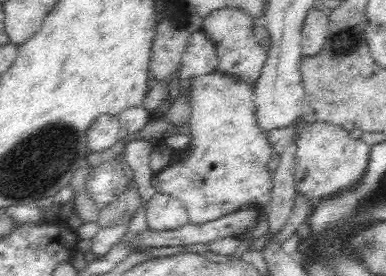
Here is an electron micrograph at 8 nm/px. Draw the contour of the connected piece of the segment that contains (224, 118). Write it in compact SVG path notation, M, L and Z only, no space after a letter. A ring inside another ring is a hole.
M215 71L193 80L190 119L188 120L189 140L186 155L176 163L171 162L155 173L153 185L157 193L177 198L185 207L188 223L197 225L217 220L226 214L235 212L248 205L265 205L271 200L273 179L268 167L273 156L267 131L257 123L257 105L255 105L256 86L243 81L241 77Z

